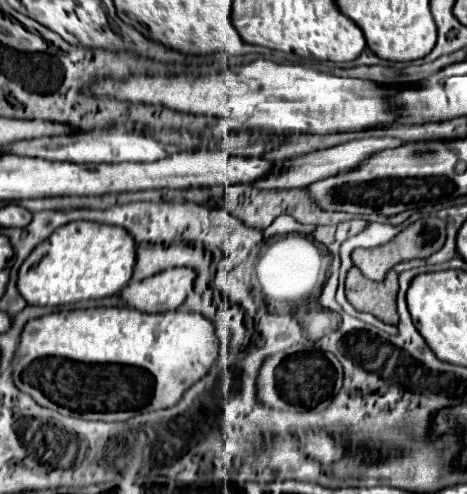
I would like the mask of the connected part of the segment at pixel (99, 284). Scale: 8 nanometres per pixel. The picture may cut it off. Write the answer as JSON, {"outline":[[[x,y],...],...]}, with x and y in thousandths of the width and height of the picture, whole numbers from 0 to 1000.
{"outline":[[[146,449],[86,490],[39,547],[39,591],[73,619],[133,619],[257,595],[283,567],[287,486],[257,457],[210,449]]]}

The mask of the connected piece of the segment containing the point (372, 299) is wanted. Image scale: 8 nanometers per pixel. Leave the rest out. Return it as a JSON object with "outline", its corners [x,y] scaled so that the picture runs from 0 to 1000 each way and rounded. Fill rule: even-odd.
{"outline":[[[749,543],[741,555],[741,607],[771,632],[792,632],[827,656],[852,656],[848,632],[848,583],[852,555],[835,547],[818,571],[801,571],[775,559],[767,543]]]}

